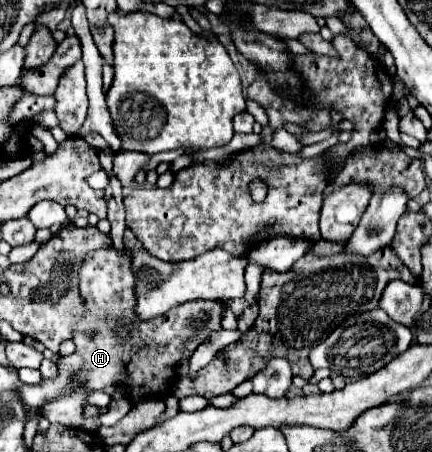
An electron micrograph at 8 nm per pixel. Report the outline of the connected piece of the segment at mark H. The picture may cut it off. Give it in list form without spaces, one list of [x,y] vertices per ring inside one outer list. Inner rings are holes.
[[[114,248],[92,252],[84,258],[84,266],[80,268],[78,274],[80,274],[80,292],[86,300],[88,312],[84,320],[80,320],[72,330],[76,352],[70,356],[60,356],[56,360],[56,366],[58,366],[56,378],[42,378],[42,382],[38,384],[22,384],[18,388],[18,396],[24,402],[24,406],[40,406],[44,400],[52,400],[52,396],[58,396],[60,390],[66,390],[66,386],[70,386],[70,378],[74,376],[76,370],[84,372],[84,386],[88,386],[90,390],[102,390],[112,384],[124,384],[124,388],[128,390],[128,396],[166,396],[172,390],[172,384],[176,382],[172,378],[176,378],[176,364],[180,362],[180,358],[190,356],[196,350],[196,346],[208,336],[210,330],[220,328],[222,308],[218,300],[192,300],[192,302],[172,308],[166,316],[160,316],[160,318],[154,318],[142,324],[136,322],[134,318],[134,276],[132,276],[130,258],[126,252],[120,254]],[[128,322],[134,326],[134,334],[130,340],[122,342],[114,336],[114,328],[116,324],[128,324]]]

